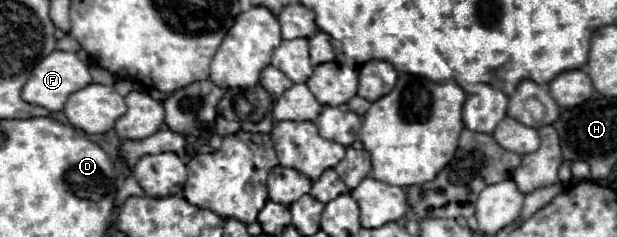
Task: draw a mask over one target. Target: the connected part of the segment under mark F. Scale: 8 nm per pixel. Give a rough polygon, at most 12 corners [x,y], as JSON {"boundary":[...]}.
{"boundary":[[52,51],[30,73],[22,99],[52,113],[92,83],[76,53]]}

